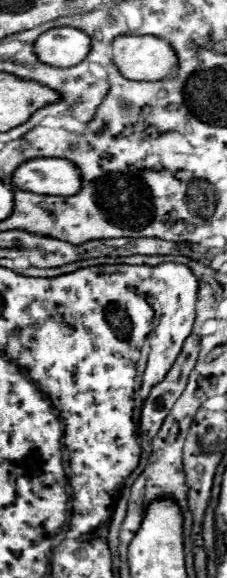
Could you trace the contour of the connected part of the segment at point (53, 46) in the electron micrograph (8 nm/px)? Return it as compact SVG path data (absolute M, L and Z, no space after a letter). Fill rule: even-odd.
M52 28L36 42L38 58L56 68L70 68L80 64L90 52L92 40L80 28Z

